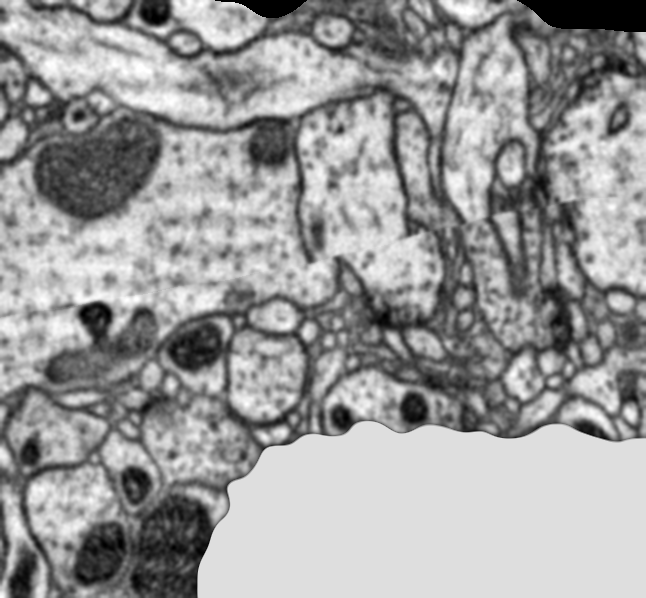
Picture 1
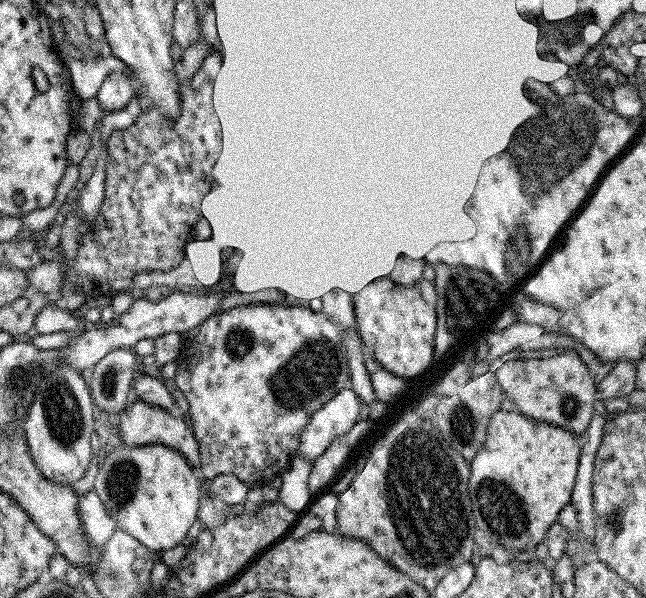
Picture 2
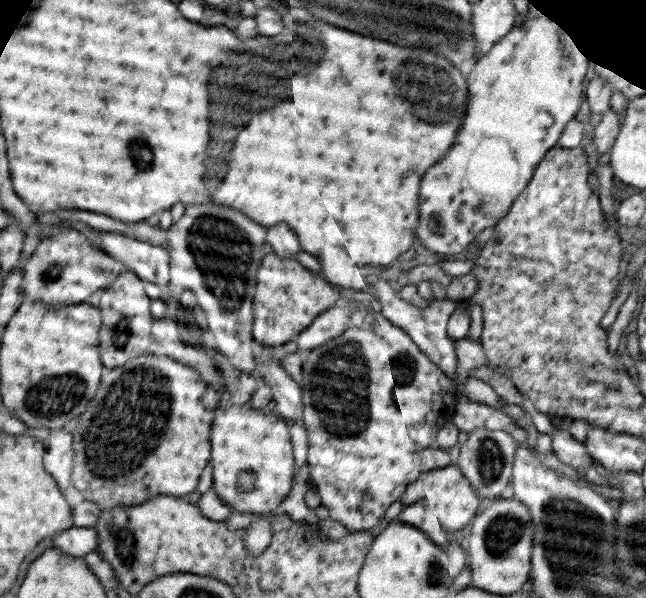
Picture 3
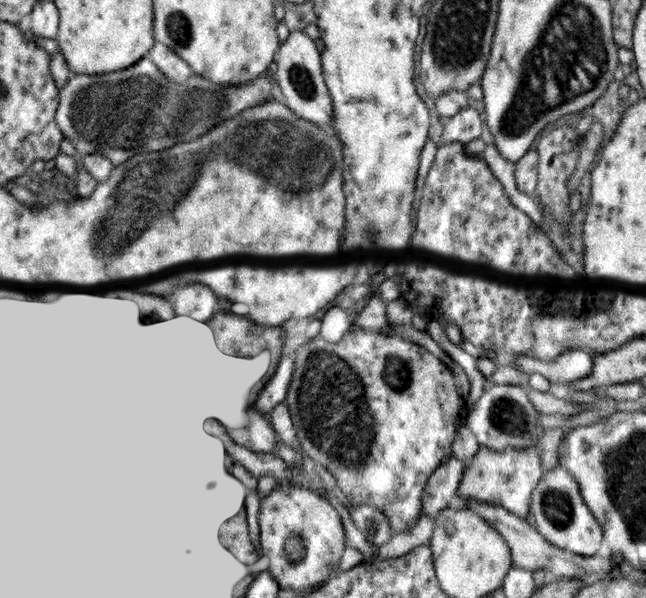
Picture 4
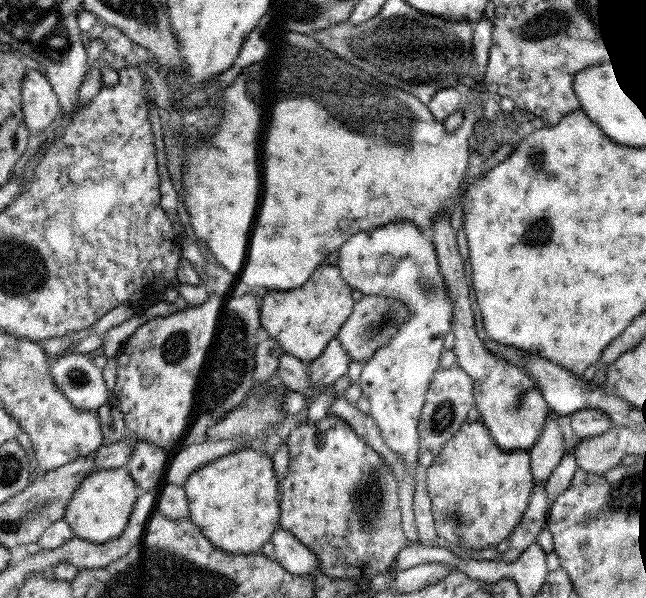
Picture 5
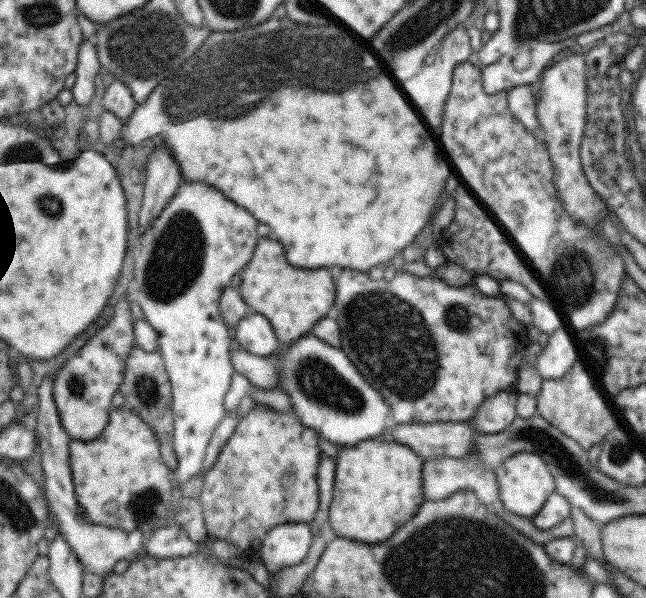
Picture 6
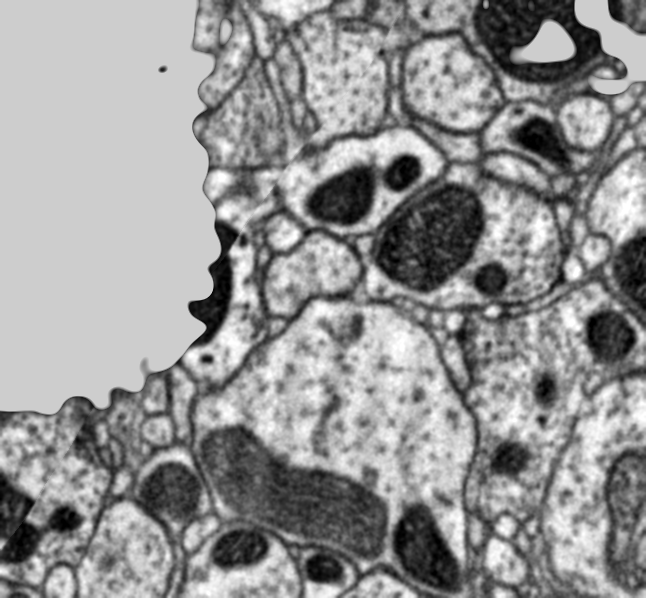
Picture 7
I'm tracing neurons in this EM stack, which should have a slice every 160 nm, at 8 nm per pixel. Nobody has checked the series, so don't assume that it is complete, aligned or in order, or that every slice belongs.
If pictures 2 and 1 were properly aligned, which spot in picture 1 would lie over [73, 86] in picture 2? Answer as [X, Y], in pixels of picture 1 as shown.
[556, 158]

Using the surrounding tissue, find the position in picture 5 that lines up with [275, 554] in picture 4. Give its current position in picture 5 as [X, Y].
[266, 505]

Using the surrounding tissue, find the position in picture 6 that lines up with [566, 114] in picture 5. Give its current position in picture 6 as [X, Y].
[0, 104]

